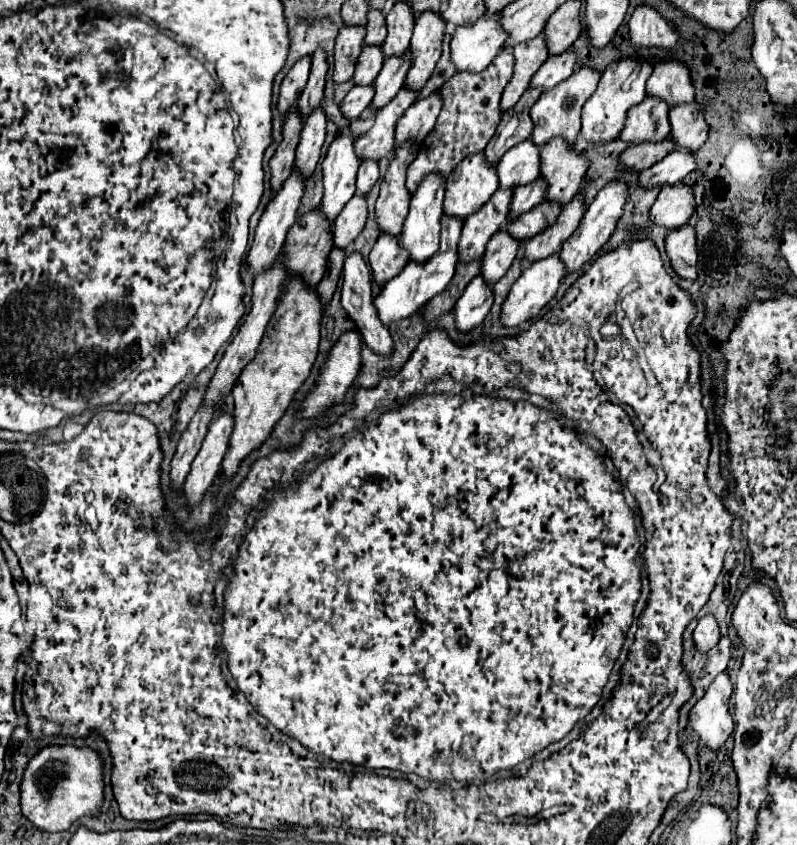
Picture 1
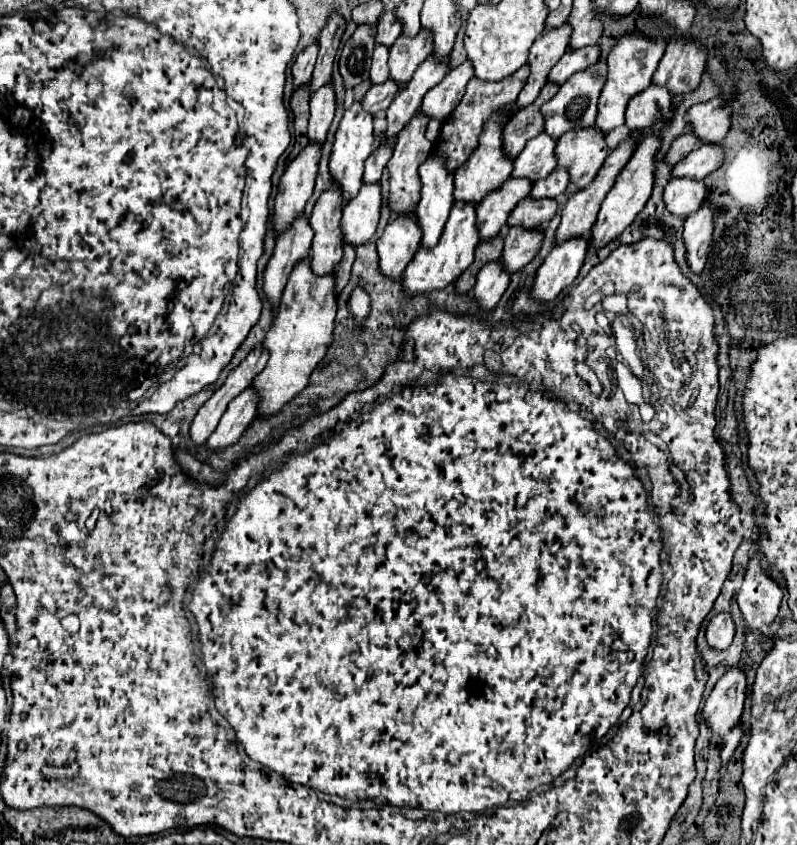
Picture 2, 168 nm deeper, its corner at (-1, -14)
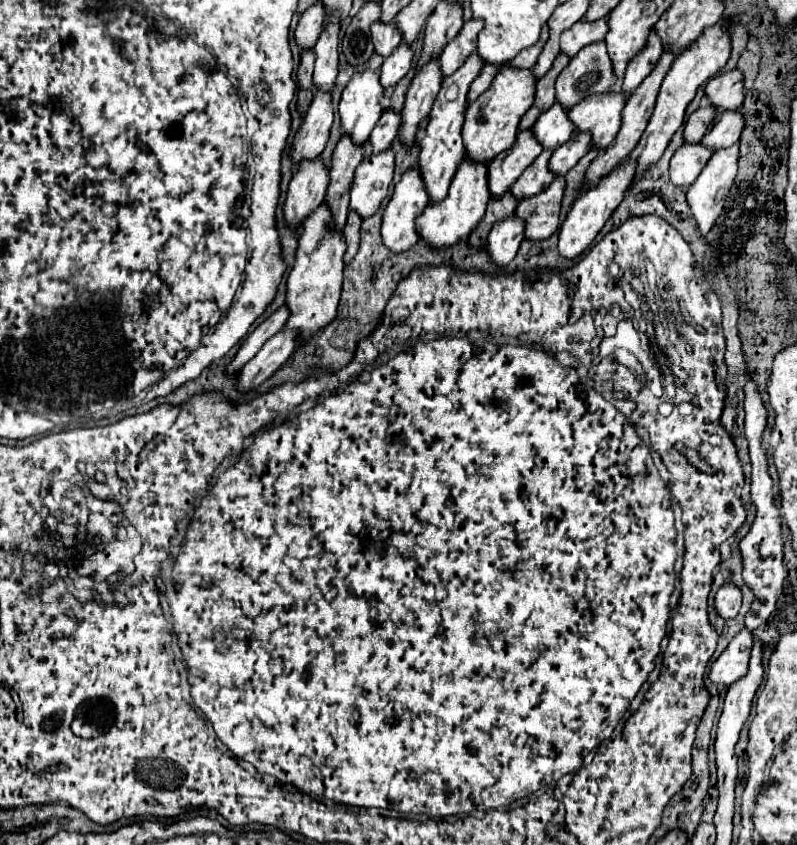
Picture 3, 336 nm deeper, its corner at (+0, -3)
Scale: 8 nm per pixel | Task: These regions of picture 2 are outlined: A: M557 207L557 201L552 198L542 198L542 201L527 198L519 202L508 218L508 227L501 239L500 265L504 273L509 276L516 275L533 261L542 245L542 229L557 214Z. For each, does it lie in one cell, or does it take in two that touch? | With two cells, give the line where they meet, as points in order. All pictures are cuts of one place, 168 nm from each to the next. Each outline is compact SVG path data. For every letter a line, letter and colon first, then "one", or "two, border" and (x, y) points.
A: two, border (508, 227), (517, 226), (522, 229), (541, 230)

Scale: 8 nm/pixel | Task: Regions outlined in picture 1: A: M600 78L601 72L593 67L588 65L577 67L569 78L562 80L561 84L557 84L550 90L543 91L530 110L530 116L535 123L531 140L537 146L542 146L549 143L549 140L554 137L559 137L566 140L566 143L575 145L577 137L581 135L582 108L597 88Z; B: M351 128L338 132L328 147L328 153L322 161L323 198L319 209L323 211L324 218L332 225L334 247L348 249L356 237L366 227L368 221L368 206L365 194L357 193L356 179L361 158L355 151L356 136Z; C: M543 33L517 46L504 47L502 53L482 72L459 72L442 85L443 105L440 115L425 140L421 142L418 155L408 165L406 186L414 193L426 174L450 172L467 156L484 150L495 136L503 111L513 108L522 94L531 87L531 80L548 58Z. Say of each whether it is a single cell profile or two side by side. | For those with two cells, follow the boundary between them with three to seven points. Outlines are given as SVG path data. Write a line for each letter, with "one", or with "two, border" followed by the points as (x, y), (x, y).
A: one
B: two, border (356, 193), (337, 214), (332, 224)
C: two, border (512, 48), (514, 65), (511, 78), (501, 92), (499, 105), (502, 111)

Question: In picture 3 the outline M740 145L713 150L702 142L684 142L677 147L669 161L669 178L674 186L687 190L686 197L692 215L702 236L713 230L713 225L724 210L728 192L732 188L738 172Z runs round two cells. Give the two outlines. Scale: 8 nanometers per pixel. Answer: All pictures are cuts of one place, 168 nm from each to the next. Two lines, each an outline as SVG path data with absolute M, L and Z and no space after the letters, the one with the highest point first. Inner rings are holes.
M702 142L682 143L669 161L669 178L673 185L690 188L712 155L713 149Z
M734 143L731 147L713 150L713 155L705 163L702 173L694 181L690 188L687 188L686 197L691 207L692 215L697 222L698 229L702 236L706 236L713 230L713 225L718 220L719 215L724 210L728 192L732 188L736 174L738 172L738 162L740 158L740 145Z

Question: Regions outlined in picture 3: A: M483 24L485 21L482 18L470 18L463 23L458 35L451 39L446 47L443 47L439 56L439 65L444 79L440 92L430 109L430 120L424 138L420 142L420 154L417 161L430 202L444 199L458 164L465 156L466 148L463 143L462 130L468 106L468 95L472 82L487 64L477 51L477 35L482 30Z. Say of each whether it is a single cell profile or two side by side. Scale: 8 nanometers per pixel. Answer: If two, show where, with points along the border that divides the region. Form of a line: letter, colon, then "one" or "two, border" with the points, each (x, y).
A: two, border (476, 50), (457, 69), (444, 77)

